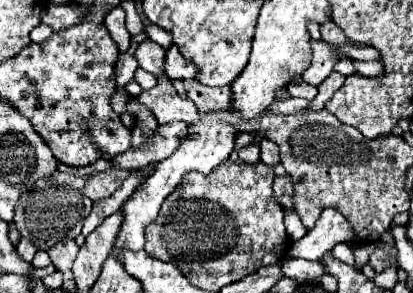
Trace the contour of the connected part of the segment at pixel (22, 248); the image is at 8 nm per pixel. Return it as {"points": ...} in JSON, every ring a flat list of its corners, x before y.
{"points":[[22,238,22,240,18,242,16,250,18,250,20,256,24,256,26,262,32,262,32,258,34,258,34,254,36,254,36,246,32,246,32,242,28,242,26,238]]}

